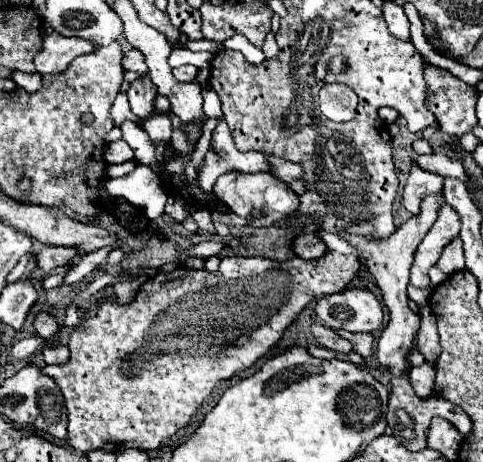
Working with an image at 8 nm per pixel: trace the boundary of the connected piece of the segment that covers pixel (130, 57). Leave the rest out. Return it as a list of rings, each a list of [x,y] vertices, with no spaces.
[[[130,50],[128,54],[124,54],[122,66],[124,66],[124,70],[132,70],[132,72],[138,72],[138,74],[146,74],[144,56],[142,56],[142,52],[138,52],[138,50]]]

